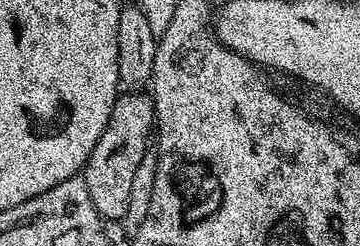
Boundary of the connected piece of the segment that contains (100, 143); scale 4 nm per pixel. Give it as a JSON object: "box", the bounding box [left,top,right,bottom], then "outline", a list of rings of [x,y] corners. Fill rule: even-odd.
{"box":[84,92,156,220],"outline":[[[142,92],[119,93],[108,120],[108,128],[104,128],[100,140],[96,140],[96,148],[92,148],[92,156],[88,156],[86,161],[84,177],[88,192],[96,212],[103,220],[125,219],[128,195],[132,192],[132,175],[152,146],[152,135],[156,130],[154,100],[149,93],[138,93]]]}

